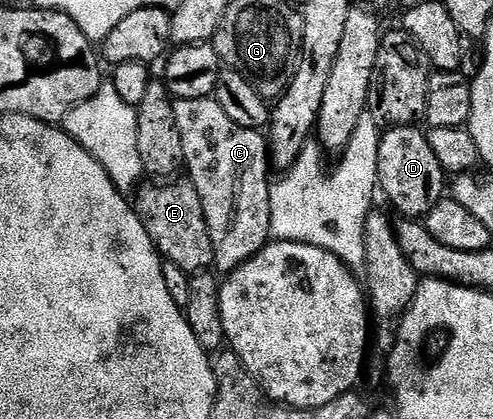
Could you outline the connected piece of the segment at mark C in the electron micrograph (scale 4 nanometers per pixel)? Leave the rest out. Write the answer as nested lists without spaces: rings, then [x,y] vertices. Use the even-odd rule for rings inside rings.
[[[212,96],[196,100],[179,98],[174,103],[174,111],[180,140],[184,140],[184,170],[185,173],[190,173],[187,174],[188,181],[196,188],[200,204],[204,204],[204,220],[212,236],[213,269],[219,275],[225,276],[233,272],[242,262],[259,254],[272,238],[270,232],[272,164],[268,159],[268,138],[261,130],[240,128],[240,124],[230,119],[224,113],[224,108],[220,108],[220,104]]]

